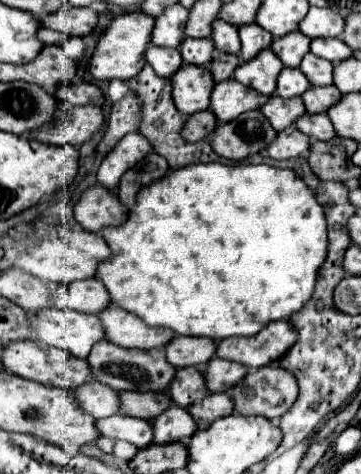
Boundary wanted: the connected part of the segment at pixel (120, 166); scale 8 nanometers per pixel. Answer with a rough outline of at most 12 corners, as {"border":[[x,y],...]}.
{"border":[[141,134],[123,136],[103,158],[97,182],[117,188],[123,172],[151,146]]}

